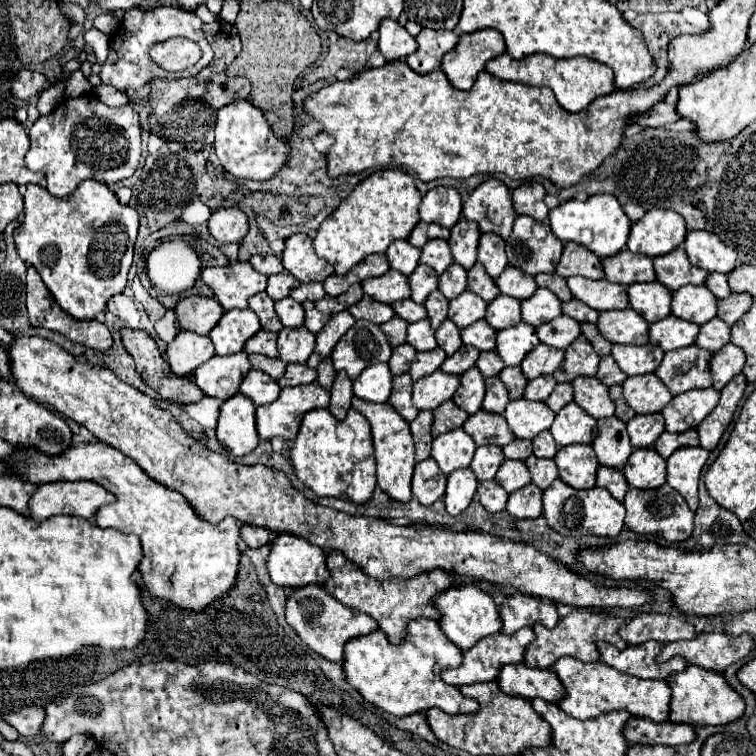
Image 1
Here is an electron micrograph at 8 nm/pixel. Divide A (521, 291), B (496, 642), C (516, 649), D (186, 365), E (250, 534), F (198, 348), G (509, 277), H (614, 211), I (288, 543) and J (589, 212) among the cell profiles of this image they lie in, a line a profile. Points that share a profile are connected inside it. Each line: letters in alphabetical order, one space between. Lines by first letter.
A G
B C
D F
E
H J
I

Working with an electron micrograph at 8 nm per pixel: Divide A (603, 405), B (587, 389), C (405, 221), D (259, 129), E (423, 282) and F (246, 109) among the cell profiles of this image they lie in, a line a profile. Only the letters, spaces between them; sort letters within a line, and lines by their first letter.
A B
C
D F
E

